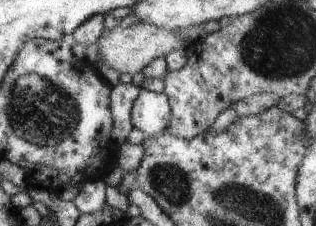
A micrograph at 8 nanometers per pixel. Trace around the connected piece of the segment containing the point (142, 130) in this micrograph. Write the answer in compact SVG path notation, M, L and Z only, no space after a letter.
M142 89L132 106L135 134L148 138L160 134L171 122L171 104L165 93Z

